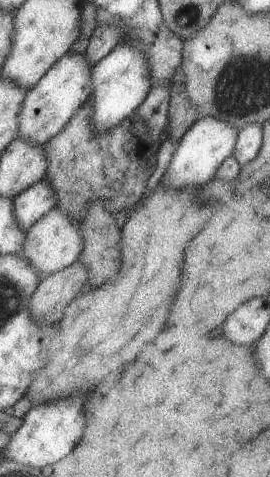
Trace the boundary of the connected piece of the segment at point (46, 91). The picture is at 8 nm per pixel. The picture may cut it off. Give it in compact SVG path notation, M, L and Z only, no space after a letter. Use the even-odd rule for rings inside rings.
M70 51L58 59L27 92L20 113L18 135L34 144L43 145L57 135L92 95L93 66L85 54L77 52Z

